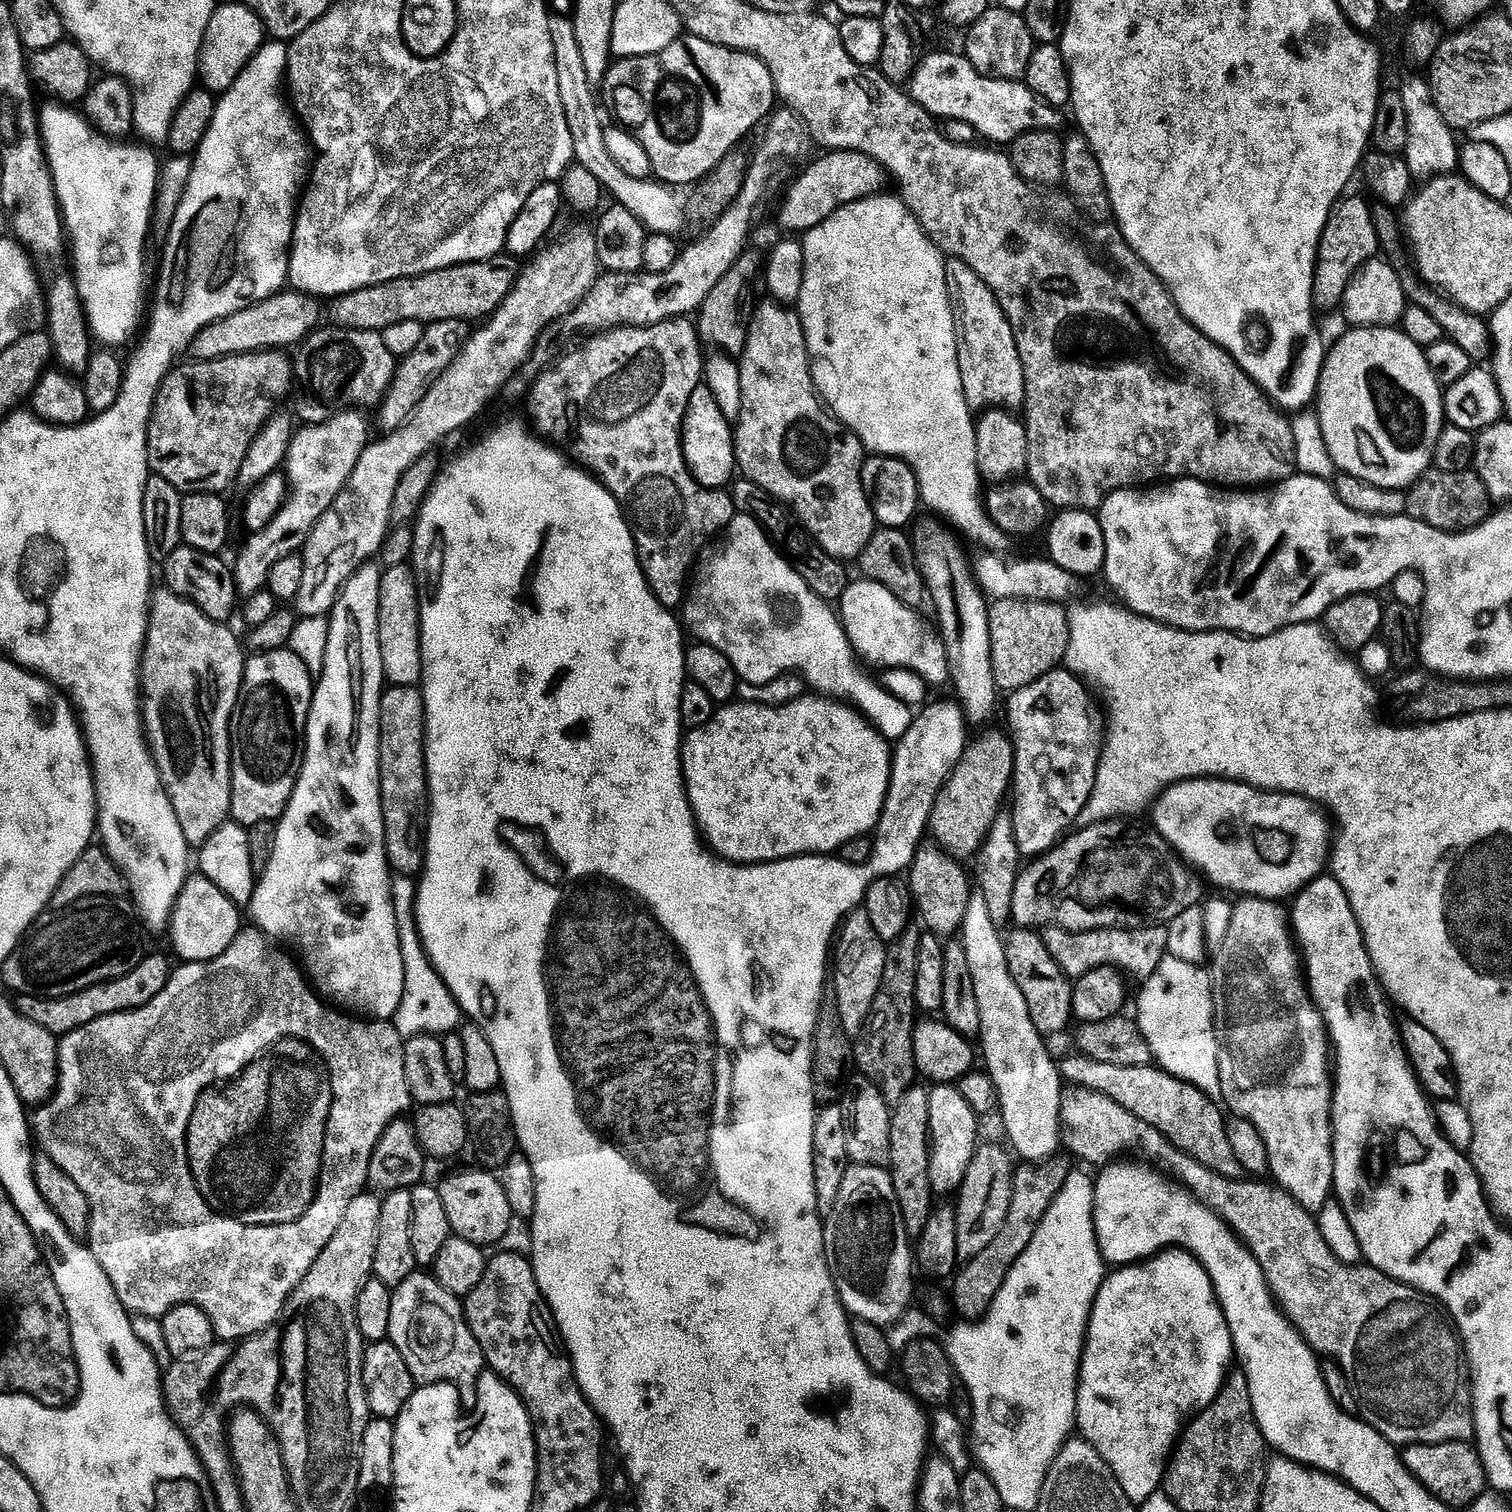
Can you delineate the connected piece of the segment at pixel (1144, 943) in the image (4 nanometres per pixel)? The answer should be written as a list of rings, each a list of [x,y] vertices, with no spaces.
[[[1055,926],[1043,929],[1042,935],[1046,950],[1058,962],[1058,966],[1064,975],[1069,978],[1079,978],[1090,974],[1096,968],[1107,968],[1109,966],[1117,970],[1133,968],[1136,972],[1145,974],[1156,972],[1164,956],[1168,955],[1167,927],[1148,926],[1118,928],[1103,928],[1097,932],[1067,932]]]

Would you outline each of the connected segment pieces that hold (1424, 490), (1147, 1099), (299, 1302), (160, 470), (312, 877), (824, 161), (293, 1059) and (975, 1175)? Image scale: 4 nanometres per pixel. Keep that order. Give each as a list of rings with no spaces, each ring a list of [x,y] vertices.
[[[1429,470],[1416,481],[1413,487],[1407,489],[1406,495],[1408,497],[1407,515],[1414,516],[1443,532],[1469,532],[1471,528],[1477,528],[1479,524],[1483,524],[1494,512],[1492,495],[1488,493],[1488,487],[1485,486],[1482,478],[1475,470],[1466,472]]]
[[[1079,1054],[1071,1055],[1058,1064],[1061,1076],[1069,1085],[1096,1091],[1118,1102],[1118,1106],[1142,1118],[1142,1122],[1154,1126],[1154,1130],[1162,1133],[1179,1152],[1184,1152],[1211,1172],[1231,1180],[1239,1180],[1245,1175],[1230,1146],[1225,1117],[1220,1117],[1221,1105],[1200,1089],[1164,1072],[1159,1066],[1110,1066]]]
[[[366,1192],[357,1194],[344,1213],[341,1213],[334,1234],[332,1232],[329,1235],[327,1244],[311,1264],[306,1278],[284,1304],[283,1313],[286,1316],[298,1316],[314,1302],[328,1302],[340,1308],[348,1318],[355,1317],[358,1296],[373,1277],[373,1262],[378,1245],[379,1221],[383,1204],[383,1199],[377,1193],[369,1193],[368,1195]]]
[[[273,350],[270,352],[253,352],[250,356],[227,356],[221,360],[198,360],[195,362],[181,363],[173,367],[168,373],[160,388],[156,392],[156,405],[152,408],[152,420],[148,424],[148,466],[153,473],[156,472],[172,488],[177,488],[180,494],[191,494],[193,492],[211,492],[213,494],[227,493],[227,488],[235,481],[237,482],[240,475],[240,468],[243,466],[243,460],[254,442],[255,436],[259,434],[261,428],[273,413],[274,406],[272,403],[280,399],[294,388],[294,364],[291,359],[288,360],[283,351]]]
[[[296,816],[275,825],[272,857],[264,872],[262,868],[259,873],[252,895],[251,923],[269,941],[300,948],[307,979],[325,1001],[360,1018],[391,1021],[402,1002],[404,967],[392,901],[394,872],[388,863],[386,838],[380,840],[380,824],[350,824],[350,830],[328,834],[314,832],[314,826],[320,824],[296,824]]]
[[[832,150],[824,155],[828,156],[814,161],[783,193],[779,201],[781,204],[778,224],[785,233],[803,234],[826,222],[826,218],[833,216],[840,208],[850,206],[868,196],[881,195],[883,188],[880,187],[883,186],[884,180],[886,181],[886,173],[878,162],[857,152]]]
[[[288,1039],[273,1045],[270,1052],[271,1054],[265,1054],[253,1061],[243,1073],[225,1087],[228,1088],[225,1092],[204,1090],[200,1095],[200,1100],[194,1106],[193,1117],[186,1133],[188,1165],[194,1174],[194,1182],[198,1186],[200,1195],[207,1207],[225,1216],[239,1218],[249,1224],[288,1224],[305,1219],[303,1216],[307,1214],[308,1207],[313,1207],[316,1198],[317,1180],[320,1176],[320,1165],[324,1156],[324,1137],[327,1134],[328,1116],[331,1114],[331,1086],[321,1065],[317,1061],[317,1065],[312,1061],[311,1047],[300,1040]]]
[[[981,1143],[965,1172],[964,1183],[958,1189],[960,1201],[955,1201],[957,1218],[957,1254],[961,1261],[972,1260],[976,1253],[990,1246],[998,1232],[1002,1230],[1010,1213],[1011,1199],[1014,1198],[1014,1164],[1004,1157],[1000,1148]]]

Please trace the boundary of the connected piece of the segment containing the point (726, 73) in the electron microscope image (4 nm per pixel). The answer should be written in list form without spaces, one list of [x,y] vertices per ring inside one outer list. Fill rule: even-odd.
[[[684,34],[680,39],[670,42],[670,46],[666,46],[666,50],[662,50],[658,56],[617,59],[604,74],[602,88],[608,91],[610,106],[622,106],[620,92],[628,90],[628,84],[640,86],[640,92],[644,96],[642,104],[646,106],[646,120],[631,133],[646,150],[655,179],[668,186],[675,186],[674,184],[696,186],[711,175],[718,162],[724,159],[726,148],[723,148],[723,144],[734,143],[736,136],[746,135],[755,124],[760,124],[767,118],[768,111],[773,111],[772,103],[776,104],[778,97],[776,84],[771,78],[772,71],[763,60],[743,52],[726,51],[722,46],[711,44],[691,34]],[[724,84],[733,84],[736,88],[724,88]],[[747,84],[752,87],[749,92],[744,89]],[[708,140],[713,144],[709,152]]]

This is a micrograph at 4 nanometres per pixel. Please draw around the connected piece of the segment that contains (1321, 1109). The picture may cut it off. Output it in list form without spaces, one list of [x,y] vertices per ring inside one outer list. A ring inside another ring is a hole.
[[[1240,898],[1235,901],[1234,910],[1233,910],[1233,920],[1232,925],[1229,928],[1229,934],[1225,939],[1222,958],[1224,958],[1224,972],[1228,975],[1228,1044],[1226,1040],[1226,1052],[1232,1055],[1232,1065],[1227,1065],[1226,1072],[1227,1075],[1223,1077],[1223,1099],[1228,1102],[1228,1108],[1232,1111],[1231,1115],[1233,1117],[1248,1120],[1257,1128],[1258,1134],[1262,1136],[1263,1142],[1266,1144],[1266,1150],[1269,1152],[1269,1173],[1271,1179],[1275,1181],[1279,1187],[1283,1188],[1284,1191],[1289,1192],[1294,1199],[1308,1212],[1313,1214],[1318,1214],[1320,1211],[1325,1208],[1330,1203],[1330,1197],[1334,1192],[1334,1185],[1332,1179],[1334,1178],[1334,1158],[1332,1157],[1332,1090],[1334,1087],[1334,1076],[1330,1071],[1330,1041],[1328,1039],[1328,1028],[1326,1027],[1326,1021],[1322,1013],[1320,1013],[1319,1008],[1316,1007],[1316,1003],[1312,1001],[1311,995],[1308,991],[1308,986],[1306,983],[1305,973],[1302,971],[1302,956],[1298,951],[1297,945],[1294,943],[1294,933],[1290,927],[1290,916],[1287,911],[1284,912],[1279,903],[1275,900],[1257,900],[1255,898]]]

